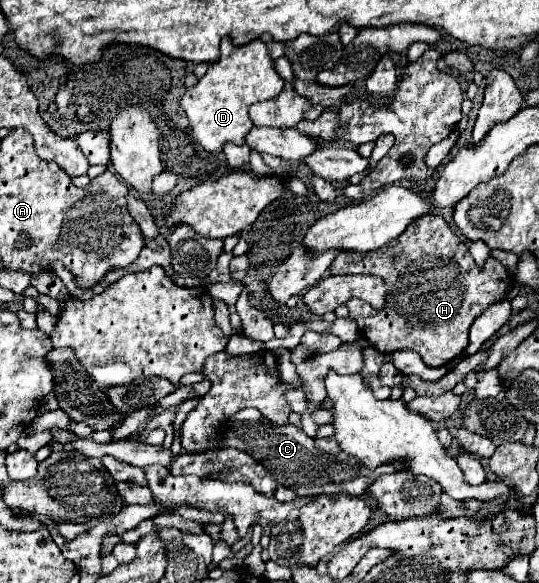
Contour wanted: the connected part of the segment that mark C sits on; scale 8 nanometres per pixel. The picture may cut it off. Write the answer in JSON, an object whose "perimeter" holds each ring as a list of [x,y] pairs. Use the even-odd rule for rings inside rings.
{"perimeter":[[[244,408],[222,424],[218,432],[218,448],[236,448],[250,454],[254,460],[258,460],[272,472],[280,486],[288,486],[298,496],[318,496],[338,492],[362,494],[366,492],[366,486],[374,478],[404,470],[402,462],[386,462],[374,470],[366,470],[364,466],[354,464],[354,460],[346,456],[346,452],[340,452],[336,456],[324,454],[318,448],[314,448],[312,438],[306,436],[302,428],[294,424],[274,424],[266,420],[256,408]]]}

